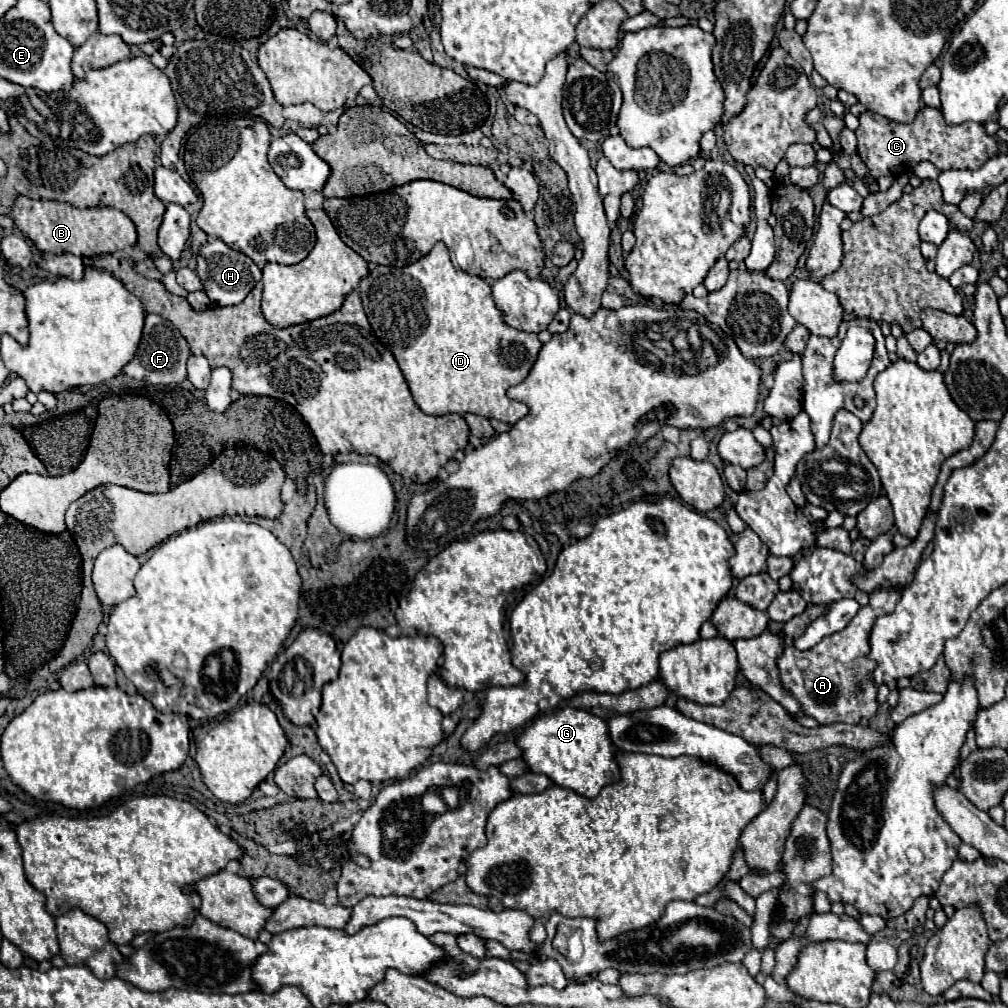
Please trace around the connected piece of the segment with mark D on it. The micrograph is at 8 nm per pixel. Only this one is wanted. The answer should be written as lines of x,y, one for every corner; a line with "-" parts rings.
437,242
433,250
415,264
403,268
373,266
361,282
359,294
373,332
395,356
417,406
425,414
441,416
455,412
463,416
471,412
483,418
497,418
507,424
515,424
529,414
525,404
509,400
505,392
509,386
523,382
533,368
541,350
537,334
507,326
493,302
491,286
483,278
455,268
443,242

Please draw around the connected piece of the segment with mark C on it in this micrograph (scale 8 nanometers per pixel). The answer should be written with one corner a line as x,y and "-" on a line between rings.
923,106
917,118
911,124
891,122
879,114
863,112
859,116
857,136
857,154
869,170
869,178
865,186
869,194
877,192
877,180
881,176
895,176
911,170
915,164
929,160
939,170
977,170
981,168
993,154
997,154
997,144
991,136
987,136
985,128
977,122
965,122
959,126
949,126
943,120
941,110

